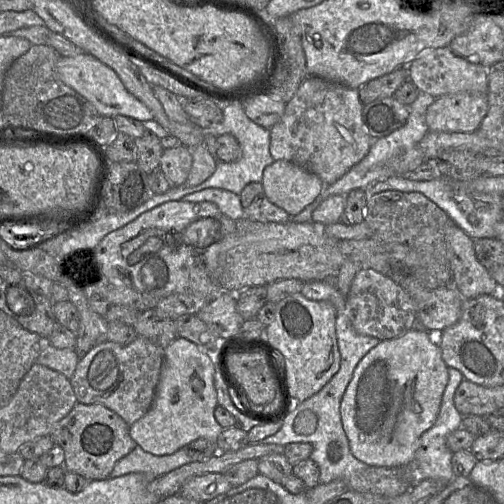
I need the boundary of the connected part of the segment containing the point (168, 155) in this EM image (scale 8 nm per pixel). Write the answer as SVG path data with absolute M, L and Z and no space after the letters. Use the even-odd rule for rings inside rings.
M178 144L163 150L159 168L169 182L170 188L182 186L186 182L191 166L192 156L185 146Z

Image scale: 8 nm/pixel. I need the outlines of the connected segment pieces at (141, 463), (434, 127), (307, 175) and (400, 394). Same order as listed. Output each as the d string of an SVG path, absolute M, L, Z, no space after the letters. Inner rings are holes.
M137 445L115 464L109 478L117 478L130 473L143 473L148 478L154 479L189 463L192 463L192 457L186 448L181 448L170 455L155 456Z
M461 92L438 97L426 113L428 131L473 133L488 112L488 94Z
M274 160L268 165L261 184L266 197L290 217L313 203L325 186L316 174L285 160Z
M412 329L399 337L380 341L361 359L356 366L353 377L341 401L340 413L342 424L349 441L350 450L355 458L372 467L408 468L408 466L413 465L415 452L418 448L421 436L434 424L437 418L442 395L447 382L448 367L442 360L439 346L431 342L428 331L418 331Z

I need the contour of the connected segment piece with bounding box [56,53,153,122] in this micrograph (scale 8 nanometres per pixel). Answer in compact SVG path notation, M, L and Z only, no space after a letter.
M90 54L61 57L56 64L56 73L63 83L89 101L101 117L122 115L140 122L153 119L149 109L125 88L117 73Z

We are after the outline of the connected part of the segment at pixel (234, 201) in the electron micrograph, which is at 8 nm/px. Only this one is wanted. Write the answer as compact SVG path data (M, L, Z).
M208 188L188 194L181 200L193 203L214 203L224 215L235 221L244 216L244 208L241 205L239 195L228 190Z

